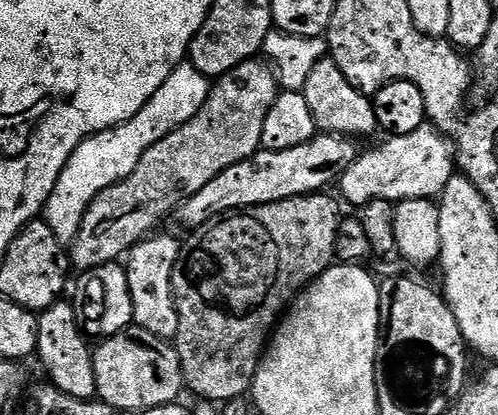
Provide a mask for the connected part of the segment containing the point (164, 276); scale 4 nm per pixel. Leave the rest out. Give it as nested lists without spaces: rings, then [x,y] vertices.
[[[152,234],[135,244],[125,256],[125,266],[129,281],[129,297],[133,297],[134,326],[145,329],[145,333],[153,333],[153,337],[171,341],[175,338],[179,324],[173,293],[173,269],[179,260],[181,243],[171,235],[159,234]]]

